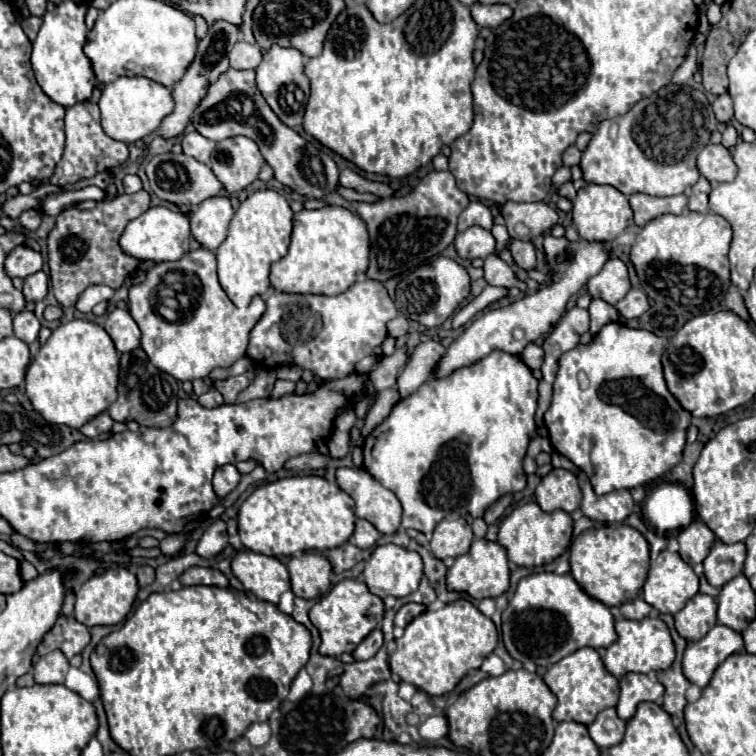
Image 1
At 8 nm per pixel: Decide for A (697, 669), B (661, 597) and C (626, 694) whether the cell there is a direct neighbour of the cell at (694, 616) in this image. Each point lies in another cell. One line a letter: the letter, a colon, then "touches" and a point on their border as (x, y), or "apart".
A: touches (703, 636)
B: touches (685, 603)
C: apart

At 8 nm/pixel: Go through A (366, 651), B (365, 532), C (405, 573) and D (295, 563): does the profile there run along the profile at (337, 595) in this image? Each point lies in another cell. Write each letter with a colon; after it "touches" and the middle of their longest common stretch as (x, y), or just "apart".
A: touches (365, 637)
B: apart
C: touches (370, 589)
D: touches (324, 593)

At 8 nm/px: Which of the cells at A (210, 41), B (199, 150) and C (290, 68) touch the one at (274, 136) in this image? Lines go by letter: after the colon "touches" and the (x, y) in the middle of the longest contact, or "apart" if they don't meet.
A: touches (205, 93)
B: touches (205, 136)
C: touches (269, 105)

